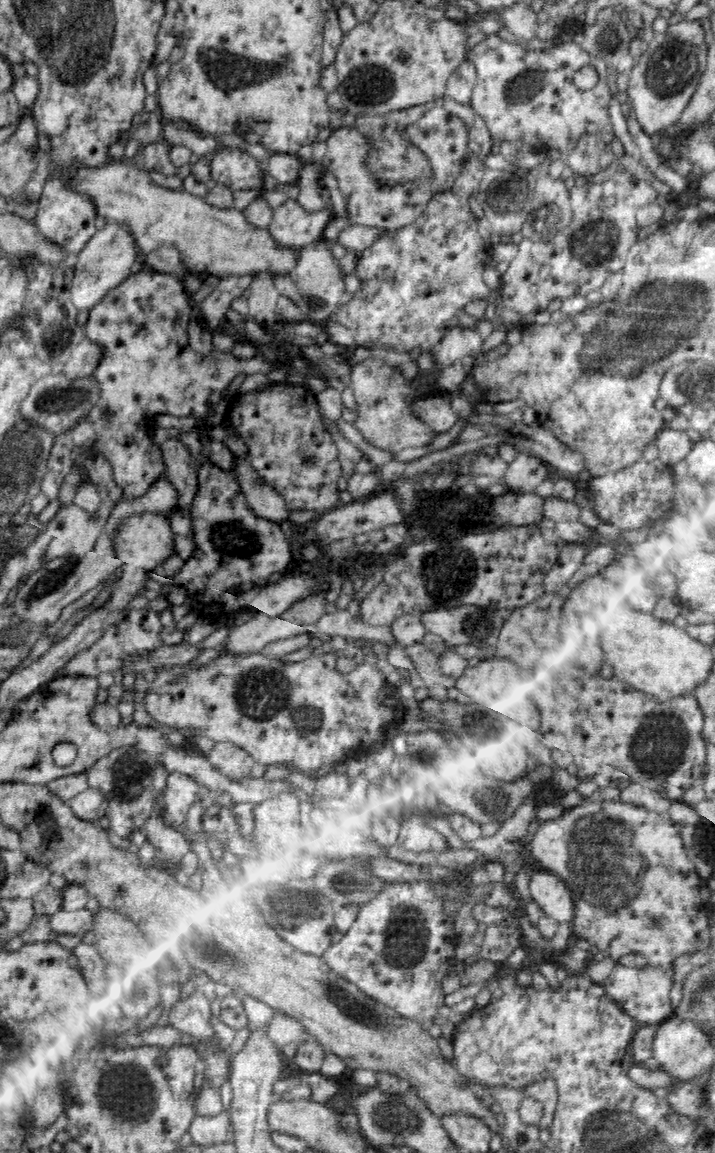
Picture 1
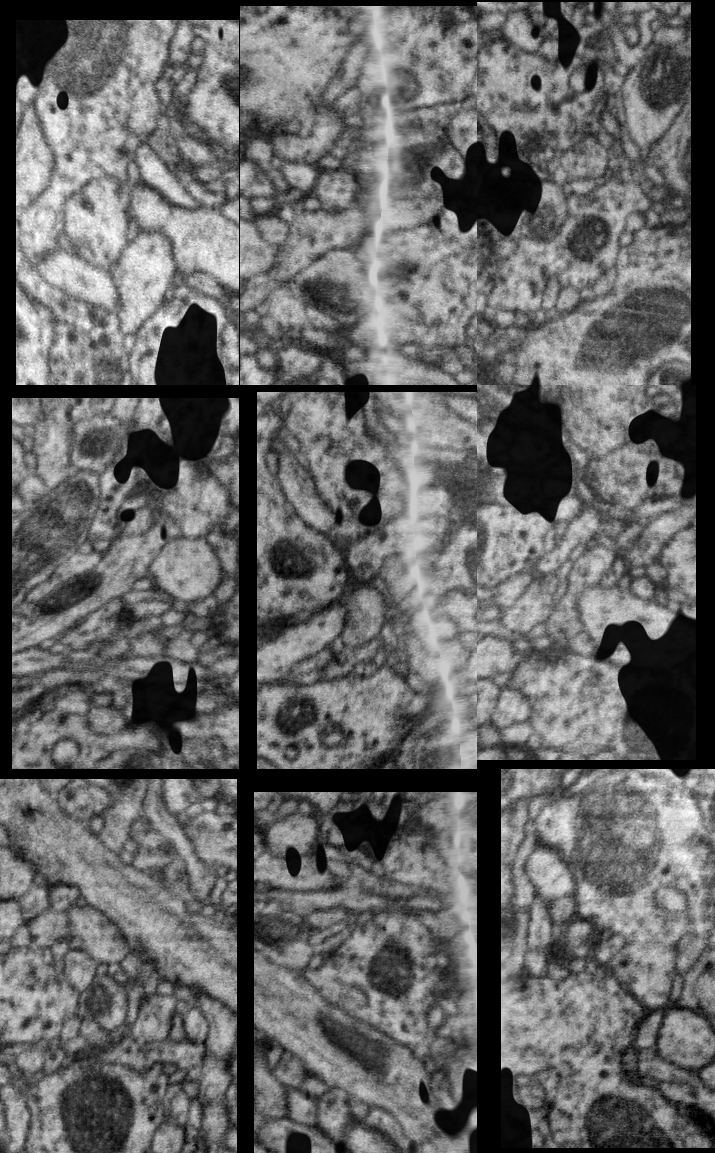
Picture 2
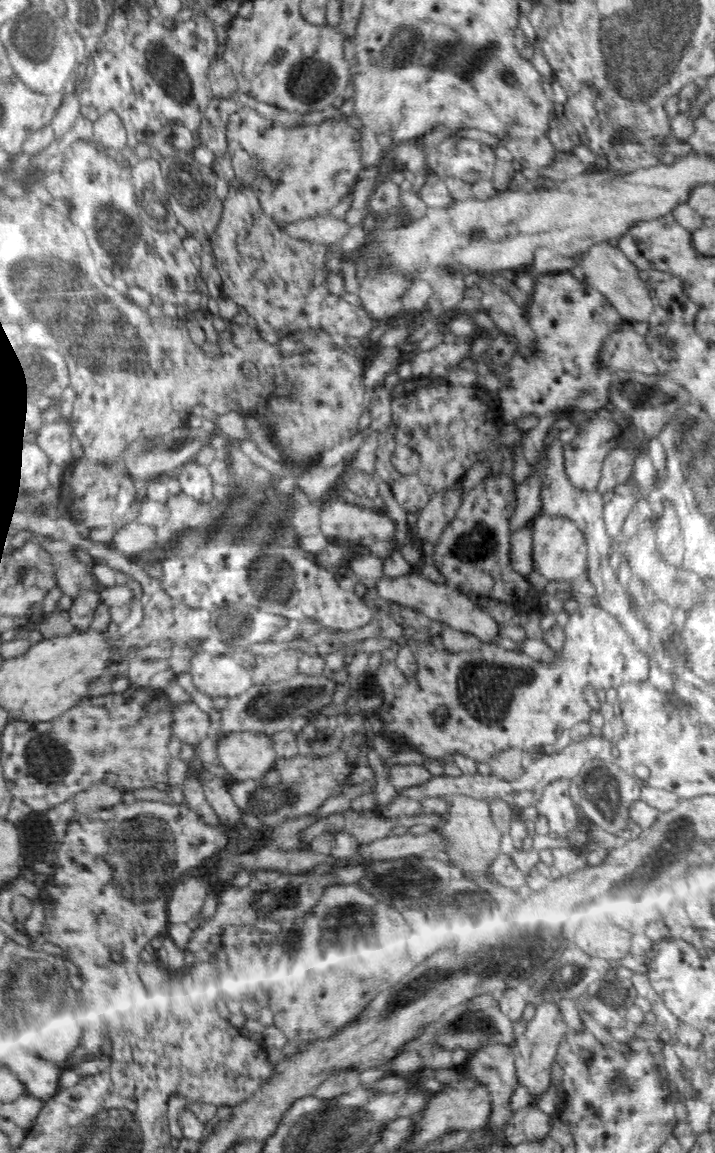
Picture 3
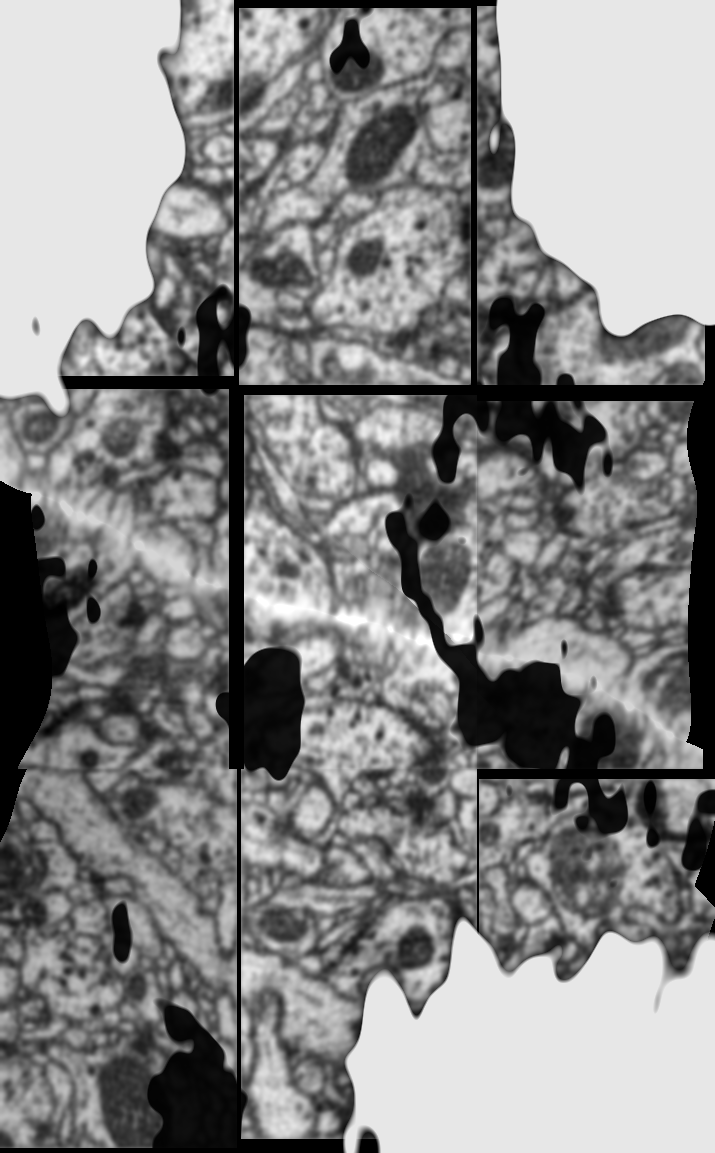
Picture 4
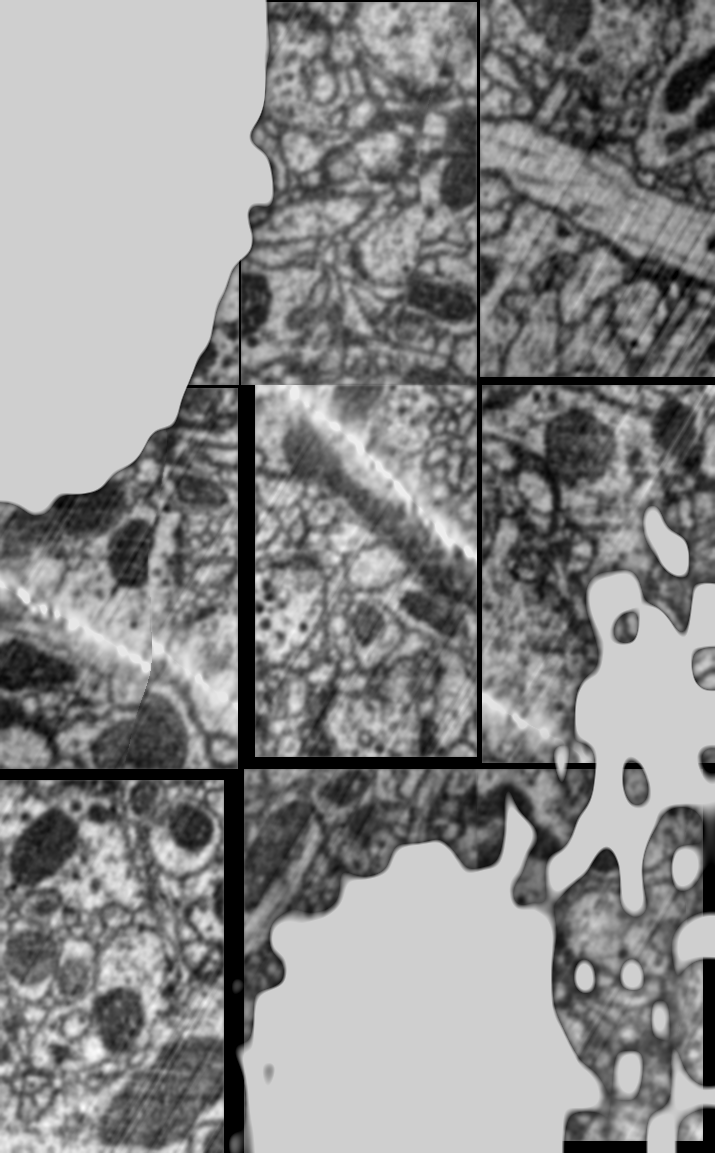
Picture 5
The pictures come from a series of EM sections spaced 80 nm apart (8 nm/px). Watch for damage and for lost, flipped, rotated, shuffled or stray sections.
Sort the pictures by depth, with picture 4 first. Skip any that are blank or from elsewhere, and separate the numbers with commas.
4, 2, 1, 3, 5

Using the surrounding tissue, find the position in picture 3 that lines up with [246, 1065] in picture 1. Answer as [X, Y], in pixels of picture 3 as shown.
[503, 1058]

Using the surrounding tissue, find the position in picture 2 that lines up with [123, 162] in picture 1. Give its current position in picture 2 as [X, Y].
[141, 179]

